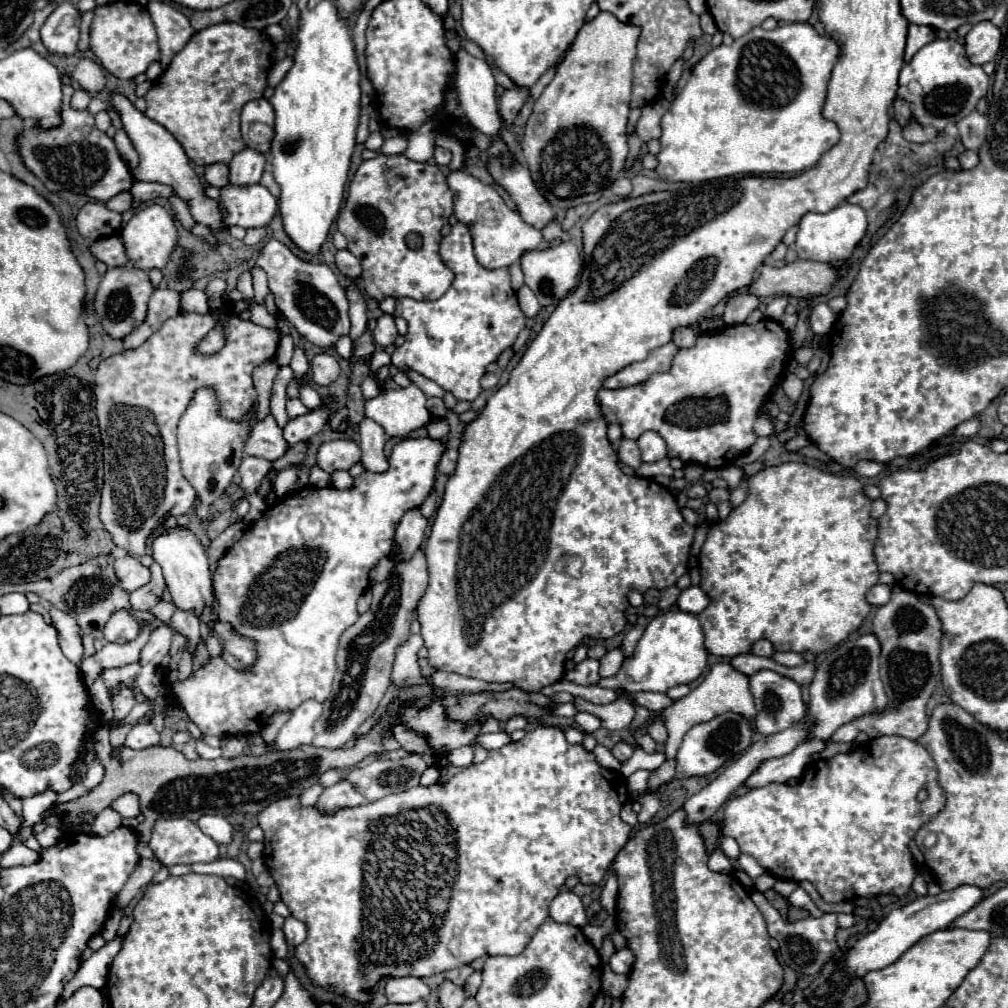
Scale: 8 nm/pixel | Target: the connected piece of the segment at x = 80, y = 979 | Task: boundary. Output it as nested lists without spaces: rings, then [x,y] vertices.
[[[113,938],[109,944],[105,944],[101,950],[93,952],[87,960],[83,960],[81,968],[77,970],[77,974],[73,976],[73,980],[65,986],[63,990],[63,1000],[69,998],[77,988],[81,986],[93,986],[97,990],[101,990],[107,982],[107,972],[109,972],[109,964],[113,962],[115,954],[121,950],[121,938]]]

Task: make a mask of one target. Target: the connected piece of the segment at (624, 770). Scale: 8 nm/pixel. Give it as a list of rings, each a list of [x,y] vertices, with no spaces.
[[[635,748],[633,756],[621,766],[621,774],[625,778],[629,778],[635,770],[657,770],[661,764],[665,762],[665,754],[653,754],[653,756],[647,756],[647,752],[643,752],[641,748]]]

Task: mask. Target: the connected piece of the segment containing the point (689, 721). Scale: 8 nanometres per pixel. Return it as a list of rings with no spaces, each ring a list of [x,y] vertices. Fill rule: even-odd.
[[[721,662],[721,664],[715,664],[709,674],[703,678],[703,682],[699,686],[695,686],[685,698],[681,700],[675,700],[671,706],[659,710],[659,712],[653,712],[651,718],[641,726],[641,732],[647,734],[649,732],[649,726],[653,724],[653,720],[657,716],[661,716],[663,720],[663,726],[667,728],[669,732],[669,760],[675,758],[677,750],[679,750],[679,744],[683,740],[683,734],[695,726],[695,724],[701,724],[701,722],[709,722],[711,718],[715,716],[721,716],[725,712],[735,712],[739,716],[743,716],[751,730],[755,730],[755,718],[757,718],[757,710],[755,710],[755,702],[753,702],[753,694],[749,690],[749,676],[745,676],[743,672],[735,670],[729,662]]]

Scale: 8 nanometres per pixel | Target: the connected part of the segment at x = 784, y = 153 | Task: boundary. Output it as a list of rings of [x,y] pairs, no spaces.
[[[809,22],[781,24],[773,30],[753,28],[731,46],[713,48],[693,68],[689,82],[661,120],[663,152],[657,156],[657,174],[669,182],[703,182],[735,174],[791,174],[813,168],[821,154],[839,142],[837,124],[823,118],[827,82],[837,58],[837,42],[821,36]]]

